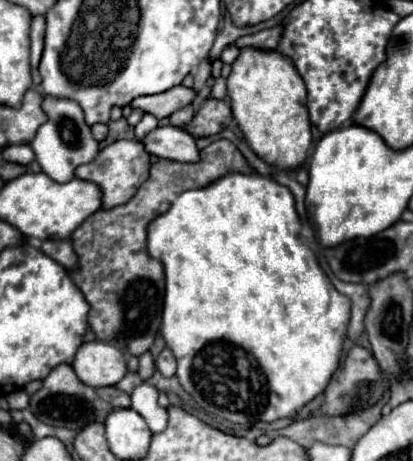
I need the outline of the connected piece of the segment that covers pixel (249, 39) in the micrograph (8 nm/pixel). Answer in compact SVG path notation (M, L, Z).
M277 24L269 30L261 30L257 34L251 34L251 36L243 36L239 38L235 45L238 48L243 48L243 46L255 46L255 48L265 48L265 50L275 50L279 40L283 36L283 24Z

